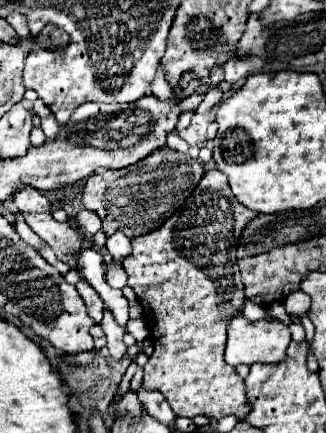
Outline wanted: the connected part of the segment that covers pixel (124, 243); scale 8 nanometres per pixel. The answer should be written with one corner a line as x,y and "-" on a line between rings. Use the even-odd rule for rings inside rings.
117,231
107,239
107,251
115,263
121,263
131,253
131,241
121,231

